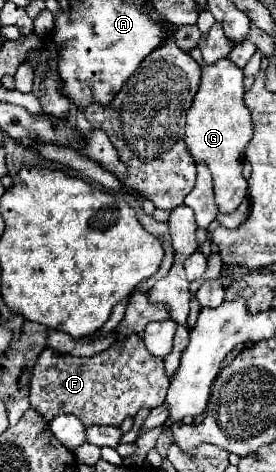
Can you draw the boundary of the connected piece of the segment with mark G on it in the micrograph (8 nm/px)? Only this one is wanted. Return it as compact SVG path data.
M199 47L189 51L195 61L201 63L203 75L199 91L193 99L193 105L187 113L185 127L185 145L195 159L195 163L203 163L209 167L215 185L215 203L221 213L233 213L247 197L247 179L243 177L245 165L245 149L253 137L253 119L249 109L245 107L243 95L243 71L231 63L229 59L221 59L215 65L203 65Z

